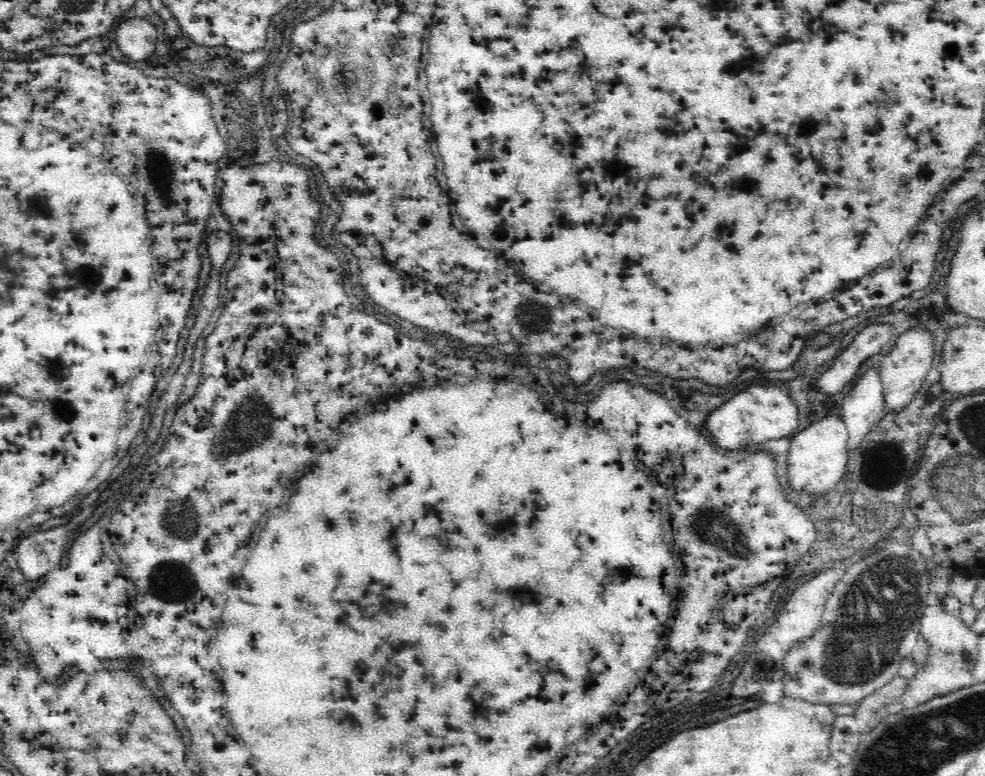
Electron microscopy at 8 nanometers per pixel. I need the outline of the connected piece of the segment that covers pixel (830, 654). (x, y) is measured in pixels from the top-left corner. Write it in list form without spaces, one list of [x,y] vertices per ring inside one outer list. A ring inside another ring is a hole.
[[[900,540],[886,542],[880,550],[876,550],[874,554],[870,554],[870,556],[862,558],[860,562],[856,562],[854,566],[850,566],[848,572],[844,574],[844,578],[836,584],[836,590],[832,592],[832,596],[828,598],[820,624],[817,624],[812,636],[808,636],[808,638],[800,640],[798,644],[794,644],[788,650],[788,654],[784,656],[783,678],[781,679],[781,688],[783,689],[784,696],[791,699],[800,698],[812,703],[817,701],[823,701],[824,704],[860,703],[867,696],[888,684],[892,677],[897,674],[902,660],[907,656],[911,656],[912,650],[916,648],[916,637],[919,634],[921,618],[924,610],[928,608],[928,592],[932,589],[929,575],[930,566],[929,560],[924,558],[923,553],[918,548],[914,548],[912,544],[908,546],[908,544],[904,544]]]

